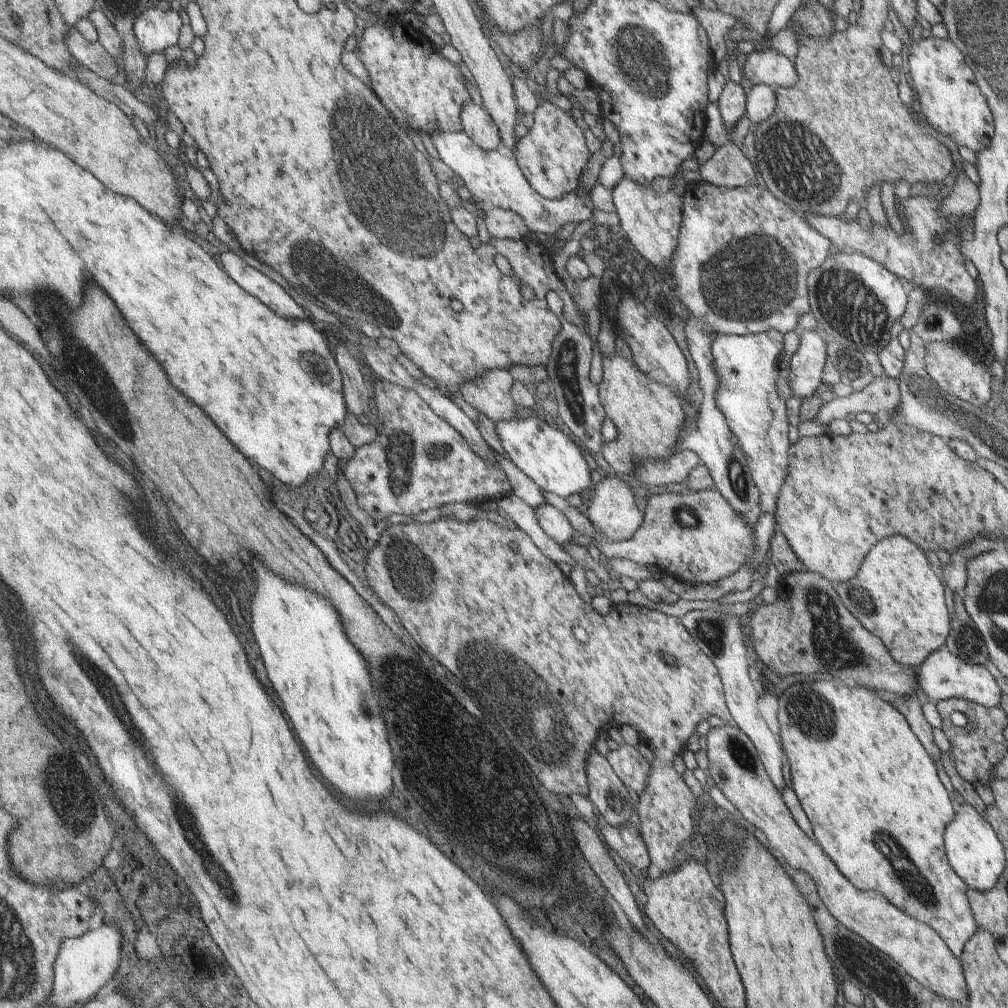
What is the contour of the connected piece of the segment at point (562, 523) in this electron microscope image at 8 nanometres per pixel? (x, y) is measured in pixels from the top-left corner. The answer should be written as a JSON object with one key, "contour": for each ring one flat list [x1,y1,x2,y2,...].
{"contour":[[545,502,532,510,541,530,559,545,562,542,568,542,575,536,575,531,569,525,567,518,555,506]]}

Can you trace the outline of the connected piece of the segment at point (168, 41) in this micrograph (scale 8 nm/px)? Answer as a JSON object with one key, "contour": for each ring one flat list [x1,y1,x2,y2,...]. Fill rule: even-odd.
{"contour":[[153,6,140,14,134,31,148,56,163,52,167,46,177,45,185,22,184,12,179,8,165,11]]}

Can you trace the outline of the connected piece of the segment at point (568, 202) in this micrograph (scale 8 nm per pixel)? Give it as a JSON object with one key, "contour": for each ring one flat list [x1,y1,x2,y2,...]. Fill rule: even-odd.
{"contour":[[463,130,452,133,432,131,429,135,439,158,448,166,459,180,460,188,466,196,473,198,484,207,499,207,515,212,533,234,554,235,560,226,573,222,571,218,589,218,593,205,589,193,583,189,575,189,562,194,556,199,546,199,533,190,528,179,524,177,515,156,502,148,484,151,467,136]]}

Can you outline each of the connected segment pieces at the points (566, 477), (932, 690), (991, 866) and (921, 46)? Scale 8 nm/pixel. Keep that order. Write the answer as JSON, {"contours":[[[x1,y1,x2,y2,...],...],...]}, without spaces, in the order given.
{"contours":[[[533,418,506,419,493,424,509,460,541,490,563,498,591,490,587,462,583,454,579,456,579,448,573,444,574,440,563,436,563,432,547,426,541,420,533,420]],[[946,647,934,650,927,660,914,668,913,672,920,694,924,699,935,704,937,701,959,698,973,701,984,707,997,707,999,702,999,687,985,666,965,662]],[[961,804,953,817,953,826,949,826,949,834,945,835,945,846,949,846,949,862,953,862,953,870,963,879,967,889,976,891,991,890,1000,880,1005,864,1005,853,991,825,974,810,973,807]],[[929,37,921,38,912,44,906,57,908,74,911,76,911,84,920,102,921,114,925,122,928,122,935,132,949,136,955,144,961,144,975,153,986,149,994,135,994,120,987,99,981,96,982,92,976,84,974,72,966,61,966,56,949,39]]]}

